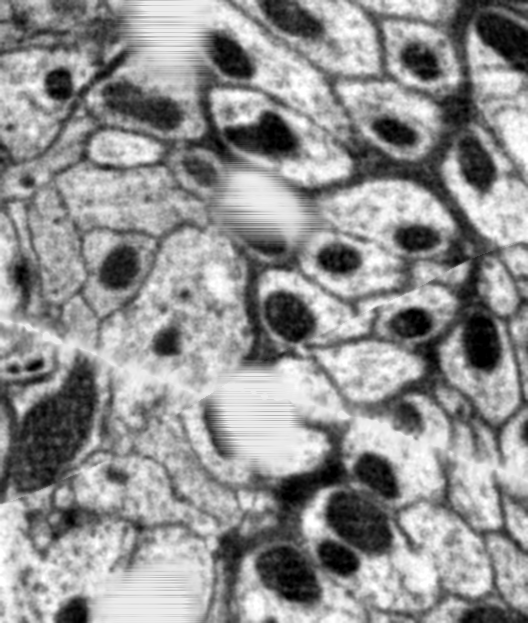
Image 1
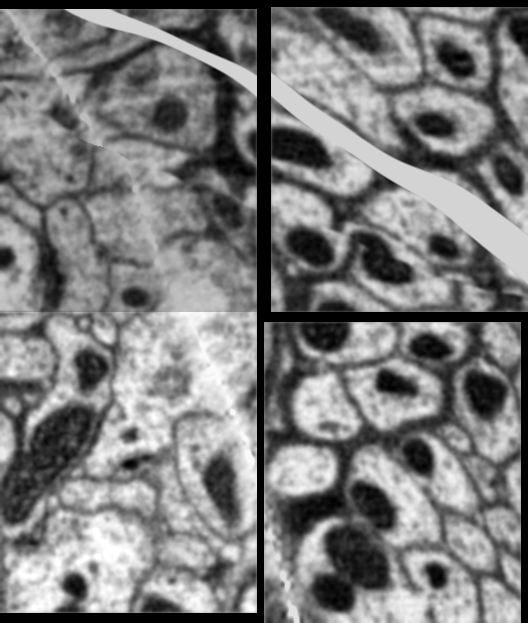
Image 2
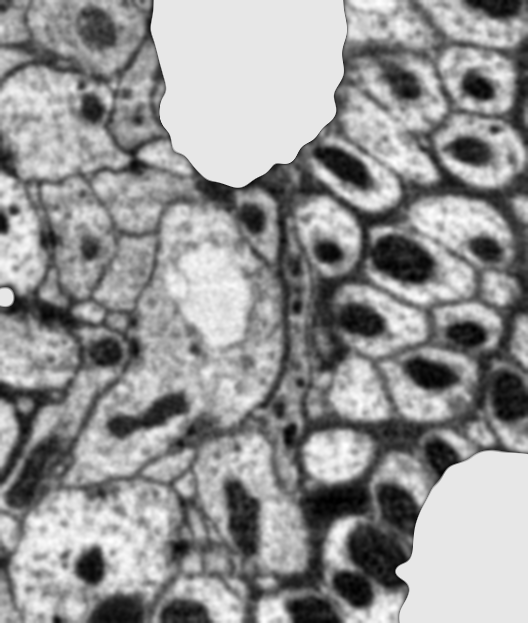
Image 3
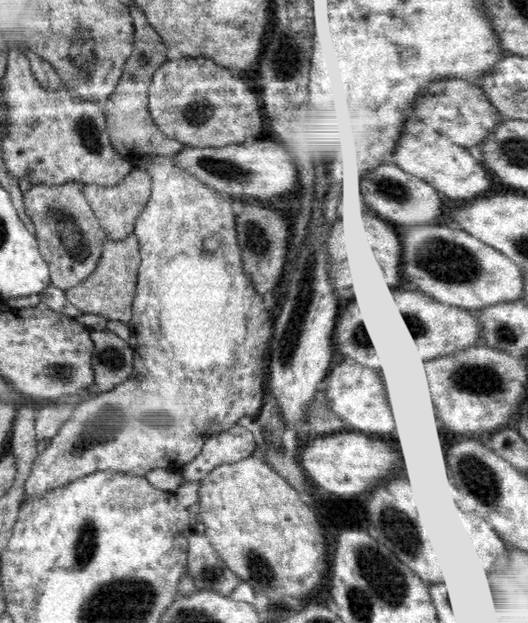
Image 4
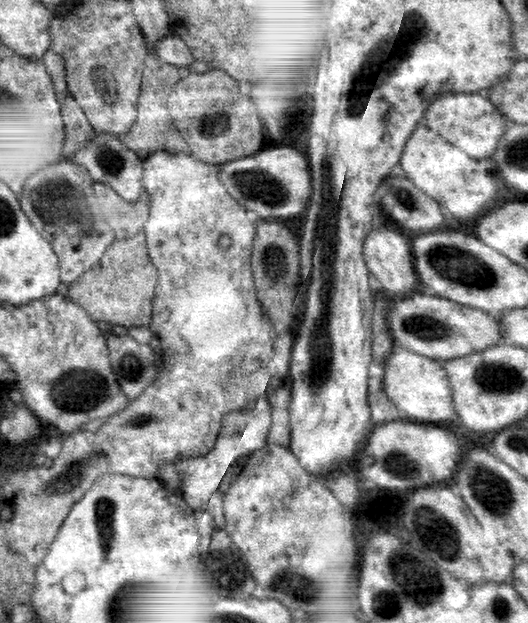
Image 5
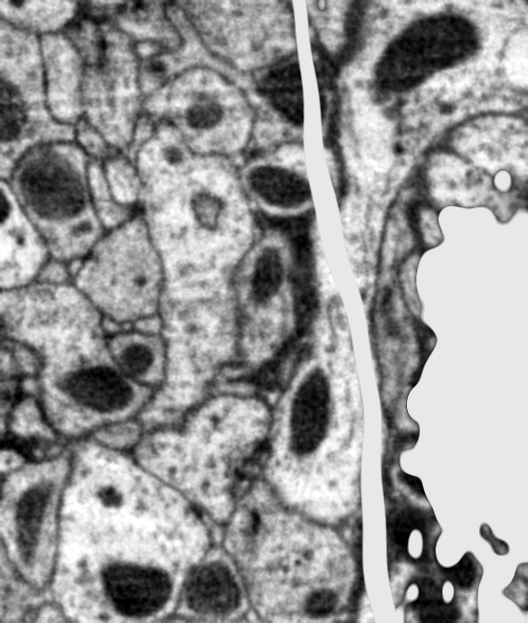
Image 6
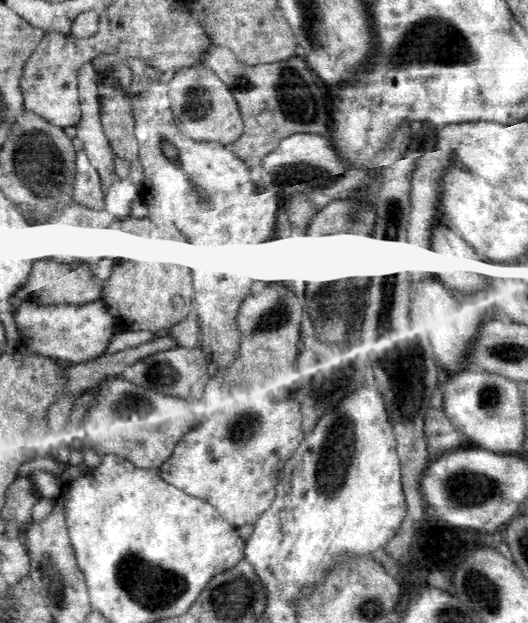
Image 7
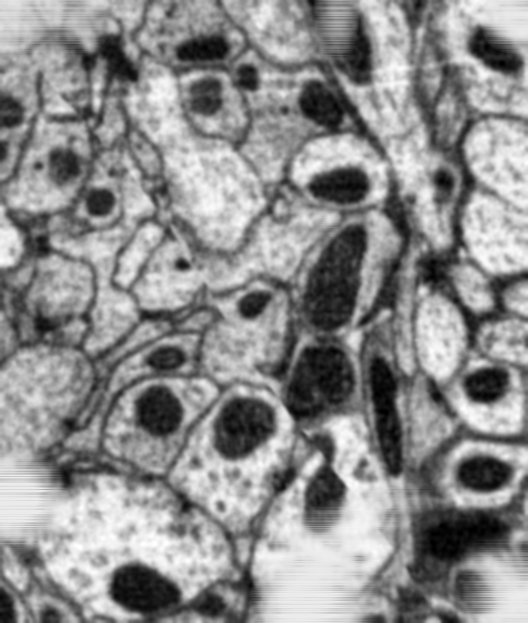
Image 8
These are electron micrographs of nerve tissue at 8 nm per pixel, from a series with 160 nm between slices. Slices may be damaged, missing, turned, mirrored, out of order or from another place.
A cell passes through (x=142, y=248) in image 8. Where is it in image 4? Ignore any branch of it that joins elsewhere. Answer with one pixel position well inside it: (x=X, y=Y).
(x=58, y=138)

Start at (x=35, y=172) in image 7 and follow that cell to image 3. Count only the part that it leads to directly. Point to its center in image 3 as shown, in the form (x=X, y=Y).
(x=85, y=238)

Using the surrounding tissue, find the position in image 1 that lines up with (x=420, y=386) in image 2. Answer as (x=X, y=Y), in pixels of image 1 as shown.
(x=430, y=367)

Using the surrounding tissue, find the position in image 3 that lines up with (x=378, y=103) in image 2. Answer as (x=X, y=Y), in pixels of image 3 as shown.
(x=378, y=117)

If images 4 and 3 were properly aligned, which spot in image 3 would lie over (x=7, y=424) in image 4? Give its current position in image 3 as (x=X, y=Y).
(x=13, y=434)

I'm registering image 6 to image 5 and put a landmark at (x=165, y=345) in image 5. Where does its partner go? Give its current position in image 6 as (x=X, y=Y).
(x=156, y=336)

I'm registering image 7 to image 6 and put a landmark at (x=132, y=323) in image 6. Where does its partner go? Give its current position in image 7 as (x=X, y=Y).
(x=147, y=337)

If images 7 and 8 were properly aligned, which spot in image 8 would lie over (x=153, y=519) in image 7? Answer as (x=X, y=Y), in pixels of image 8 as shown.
(x=148, y=525)

